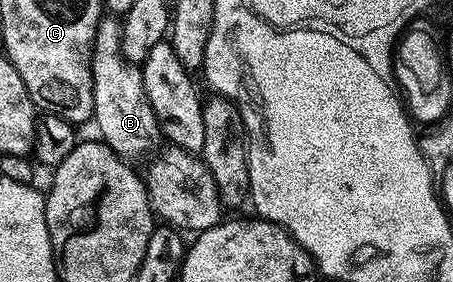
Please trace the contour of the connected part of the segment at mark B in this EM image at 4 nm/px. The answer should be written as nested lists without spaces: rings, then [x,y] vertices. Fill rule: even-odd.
[[[104,17],[96,30],[96,41],[92,46],[92,113],[94,124],[100,130],[99,138],[125,160],[136,161],[139,155],[151,156],[161,146],[162,136],[154,109],[146,97],[144,72],[139,66],[128,63],[120,51],[120,28],[121,24],[115,18]]]

